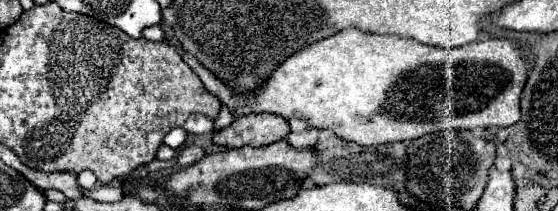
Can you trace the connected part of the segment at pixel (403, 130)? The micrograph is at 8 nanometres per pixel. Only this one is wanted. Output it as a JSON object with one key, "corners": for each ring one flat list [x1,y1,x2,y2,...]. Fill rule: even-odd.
{"corners":[[344,29,286,57,276,65,276,69,264,79,258,89,236,93,232,87,228,87,226,81,220,81,188,51,182,51,182,47,176,47,176,51,184,63,200,77,204,89,216,95,218,101,228,107,234,117,238,117,228,127,212,133,212,143,224,147,262,147,276,143,290,133,290,125,284,119,292,117,304,119,310,127,316,129,332,129,340,139,366,147,392,141,412,141,440,129,510,127,520,119,520,93,532,65,526,49,508,39,484,39,462,47,430,47,398,35,376,35,364,33,360,29]]}

